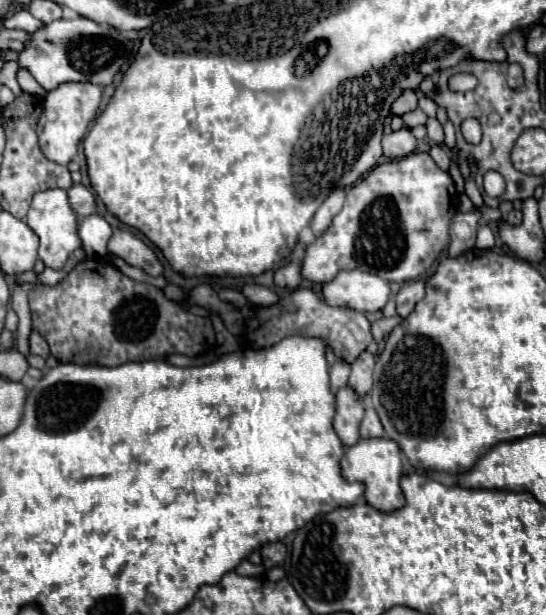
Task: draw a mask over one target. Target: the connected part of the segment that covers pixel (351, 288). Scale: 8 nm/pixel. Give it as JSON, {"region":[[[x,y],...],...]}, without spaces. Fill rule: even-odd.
{"region":[[[352,269],[340,271],[330,283],[324,283],[322,295],[328,305],[378,313],[390,299],[390,285],[386,279],[380,279],[380,275]]]}

